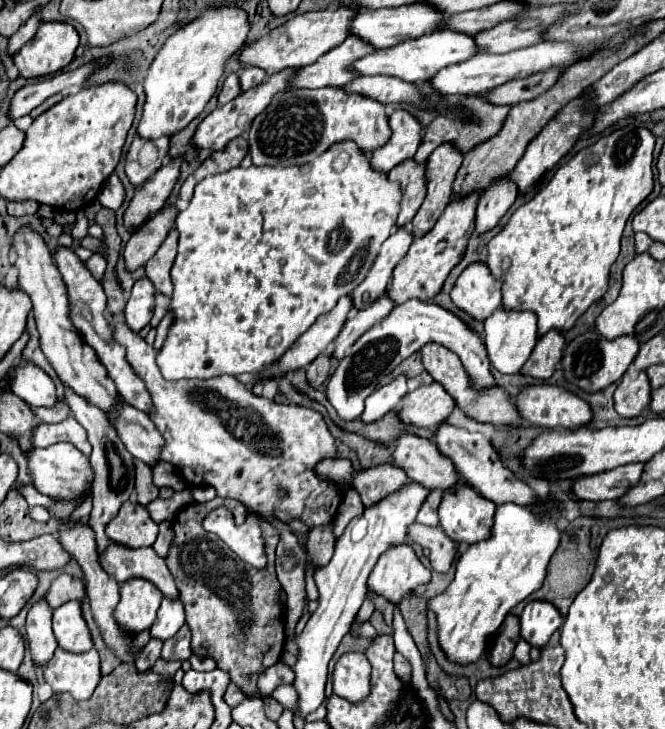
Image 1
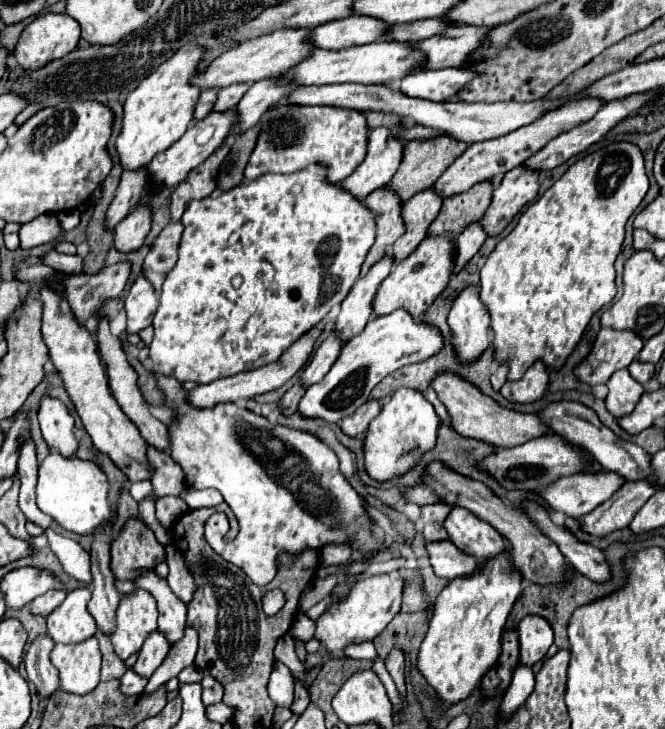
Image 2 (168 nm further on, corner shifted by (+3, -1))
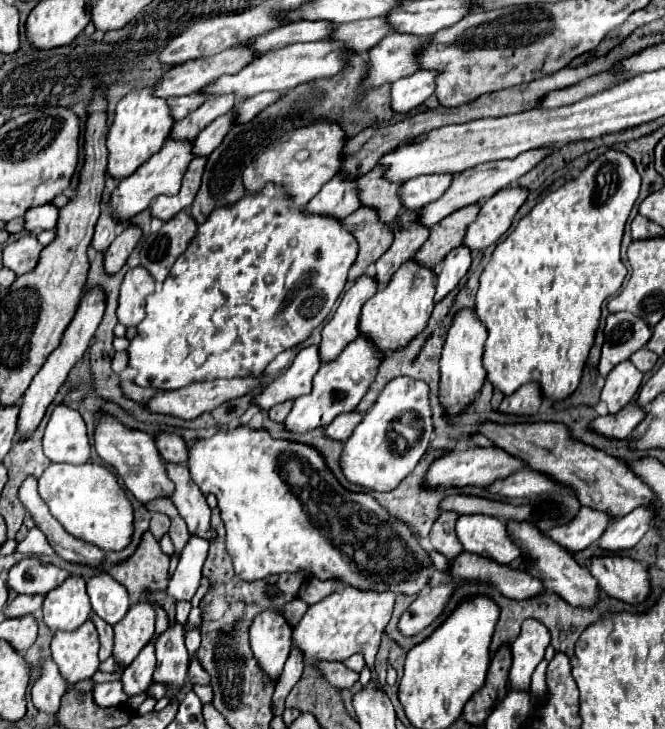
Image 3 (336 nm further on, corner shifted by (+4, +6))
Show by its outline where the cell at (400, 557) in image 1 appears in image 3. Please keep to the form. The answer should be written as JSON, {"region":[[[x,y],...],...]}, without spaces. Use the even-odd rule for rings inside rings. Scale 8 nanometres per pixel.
{"region":[[[344,586],[342,590],[332,592],[318,604],[310,606],[308,612],[304,614],[304,618],[294,626],[292,638],[294,638],[296,646],[304,652],[306,664],[314,664],[318,660],[342,662],[348,656],[362,652],[366,658],[366,664],[370,666],[371,680],[374,680],[381,688],[374,662],[382,632],[392,616],[394,600],[396,600],[396,594],[390,590],[374,592],[374,590],[358,590],[354,586]]]}

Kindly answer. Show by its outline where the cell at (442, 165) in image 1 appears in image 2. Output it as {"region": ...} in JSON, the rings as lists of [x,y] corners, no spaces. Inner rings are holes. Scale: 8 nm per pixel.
{"region":[[[425,189],[423,193],[419,193],[419,197],[413,197],[411,201],[407,201],[407,205],[403,205],[401,215],[405,233],[393,243],[391,257],[395,257],[395,261],[405,259],[417,249],[417,245],[425,239],[429,225],[439,215],[439,209],[441,201],[439,197],[435,197],[435,193],[431,193],[431,189]]]}

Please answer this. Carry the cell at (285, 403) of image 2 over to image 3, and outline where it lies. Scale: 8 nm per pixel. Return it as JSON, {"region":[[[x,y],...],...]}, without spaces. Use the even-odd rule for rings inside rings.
{"region":[[[286,400],[282,404],[276,404],[272,410],[270,410],[270,418],[276,420],[276,422],[284,422],[286,416],[290,414],[290,406],[292,406],[292,400]]]}

